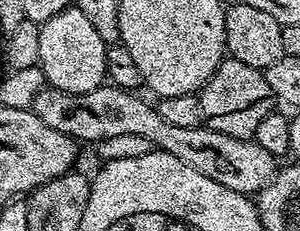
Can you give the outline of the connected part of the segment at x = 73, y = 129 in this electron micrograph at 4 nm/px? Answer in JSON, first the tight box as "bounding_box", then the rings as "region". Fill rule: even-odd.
{"bounding_box":[30,82,280,197],"region":[[[103,82],[96,90],[88,90],[88,94],[68,94],[47,86],[32,98],[30,111],[50,129],[60,130],[60,134],[70,136],[75,142],[101,142],[121,136],[148,138],[157,151],[180,158],[184,166],[192,166],[192,170],[204,174],[204,178],[212,178],[212,182],[220,182],[220,186],[228,186],[228,190],[236,190],[243,196],[253,197],[278,171],[280,164],[275,153],[257,144],[257,139],[232,138],[205,126],[172,126],[160,118],[153,103],[141,100],[138,95],[137,91],[116,88],[109,82]]]}

